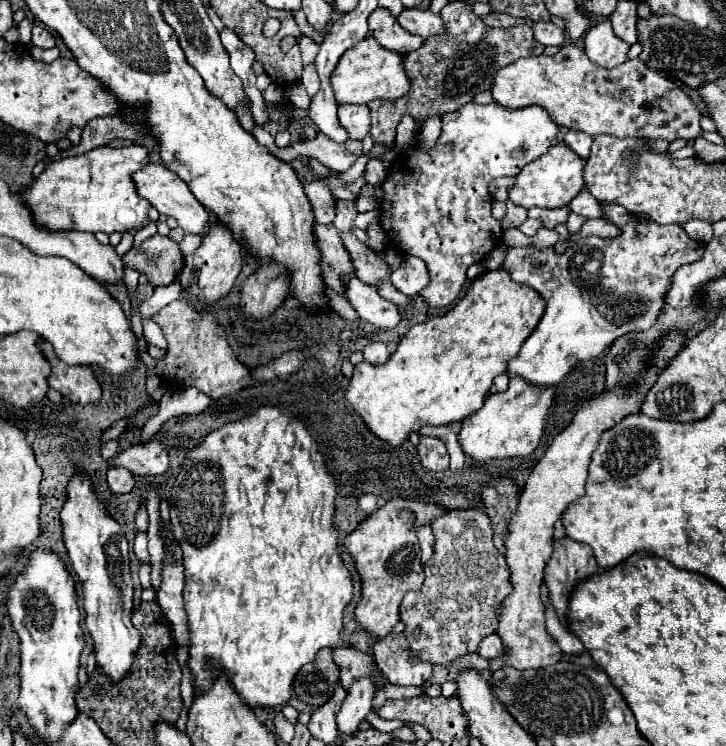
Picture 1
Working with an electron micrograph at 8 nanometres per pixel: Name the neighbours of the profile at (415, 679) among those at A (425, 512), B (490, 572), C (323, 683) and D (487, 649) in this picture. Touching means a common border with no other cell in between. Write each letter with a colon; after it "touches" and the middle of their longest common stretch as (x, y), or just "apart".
A: touches (383, 635)
B: touches (411, 652)
C: apart
D: apart

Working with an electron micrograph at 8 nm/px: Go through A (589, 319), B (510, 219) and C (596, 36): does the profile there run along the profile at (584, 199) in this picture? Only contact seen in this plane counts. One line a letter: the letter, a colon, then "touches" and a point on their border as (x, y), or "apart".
A: touches (602, 208)
B: apart
C: apart

